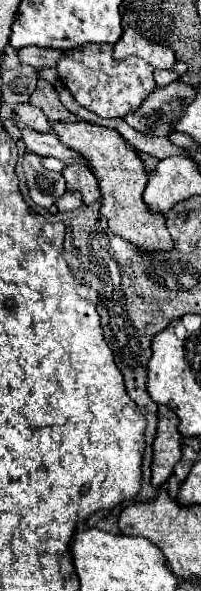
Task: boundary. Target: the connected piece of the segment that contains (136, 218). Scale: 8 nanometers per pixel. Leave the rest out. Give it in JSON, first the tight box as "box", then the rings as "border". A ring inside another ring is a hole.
{"box":[51,120,173,254],"border":[[[85,120],[77,122],[53,122],[51,124],[57,138],[67,146],[83,154],[91,162],[91,170],[99,180],[99,188],[103,194],[103,216],[107,218],[109,230],[127,242],[131,242],[141,254],[167,252],[173,246],[173,240],[165,228],[165,218],[159,214],[151,214],[143,202],[143,190],[147,184],[147,174],[139,154],[129,146],[127,140],[117,130],[89,124]]]}

